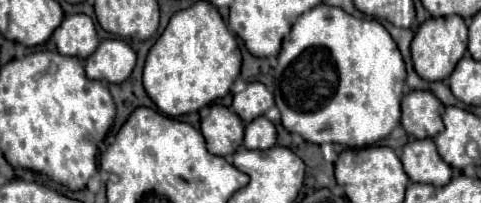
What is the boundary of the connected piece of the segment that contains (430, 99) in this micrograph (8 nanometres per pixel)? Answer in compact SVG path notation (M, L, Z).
M411 91L401 101L401 125L407 135L427 139L441 133L443 105L431 91Z

